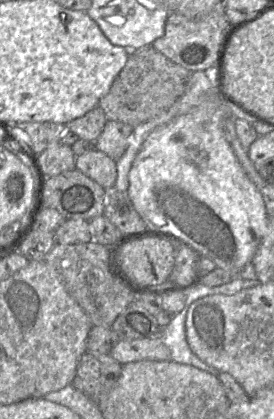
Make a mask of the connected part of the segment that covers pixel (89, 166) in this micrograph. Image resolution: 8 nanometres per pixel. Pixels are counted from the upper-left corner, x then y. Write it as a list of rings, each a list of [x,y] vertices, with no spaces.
[[[93,149],[77,156],[75,168],[97,182],[104,189],[112,190],[114,188],[117,178],[116,161],[105,153]]]

